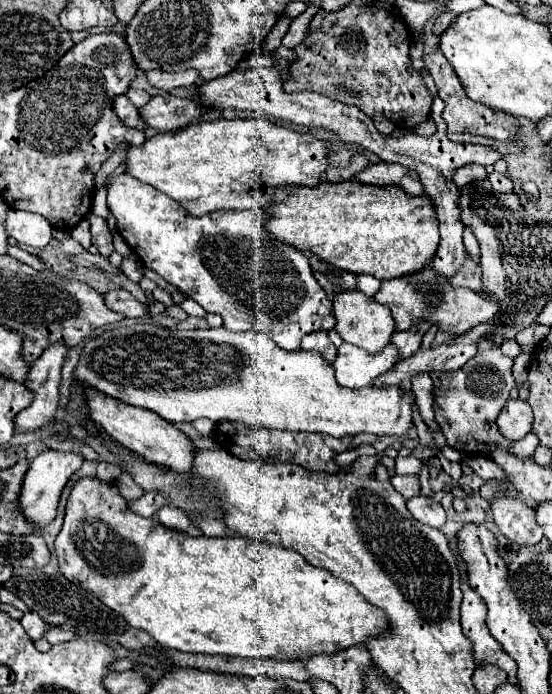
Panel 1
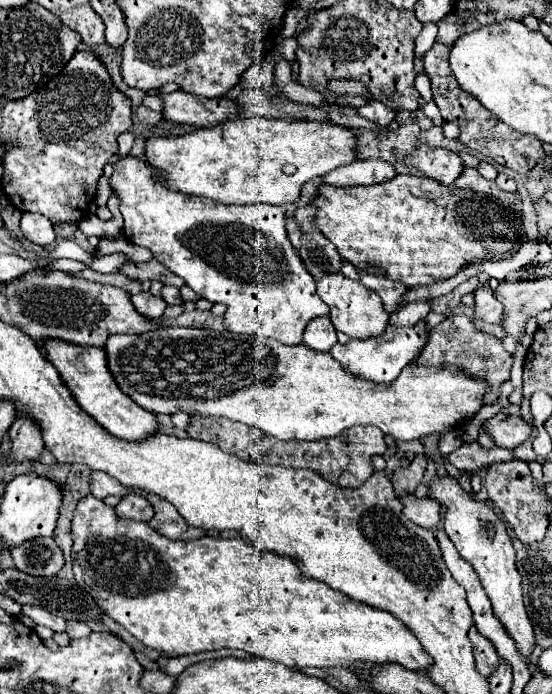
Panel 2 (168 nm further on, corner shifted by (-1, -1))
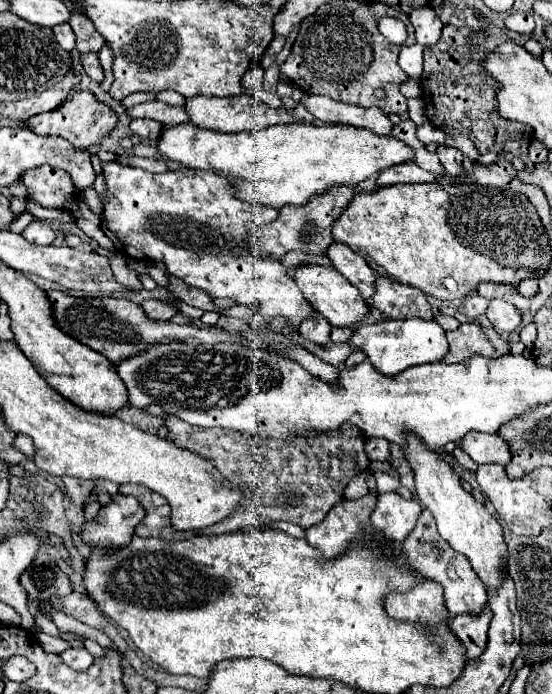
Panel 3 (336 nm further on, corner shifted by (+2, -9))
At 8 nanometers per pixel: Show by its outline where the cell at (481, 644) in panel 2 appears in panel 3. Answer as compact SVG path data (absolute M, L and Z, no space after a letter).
M485 604L481 614L459 614L449 622L451 632L467 648L469 660L473 660L473 656L481 656L481 652L485 650L491 616L493 616L493 612L491 612L489 604Z

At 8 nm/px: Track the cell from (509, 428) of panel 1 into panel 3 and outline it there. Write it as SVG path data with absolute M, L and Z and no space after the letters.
M467 432L459 440L459 446L477 464L501 464L501 466L507 466L507 462L509 462L509 444L505 444L505 440L501 440L501 436L497 436L497 434Z

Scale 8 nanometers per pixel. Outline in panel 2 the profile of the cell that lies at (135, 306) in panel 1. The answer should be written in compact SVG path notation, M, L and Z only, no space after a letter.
M150 292L132 294L130 300L132 300L136 312L142 314L142 316L146 316L146 318L150 318L150 320L160 318L162 312L164 312L164 308L166 308L166 302L162 298L158 298L158 296L152 296Z

